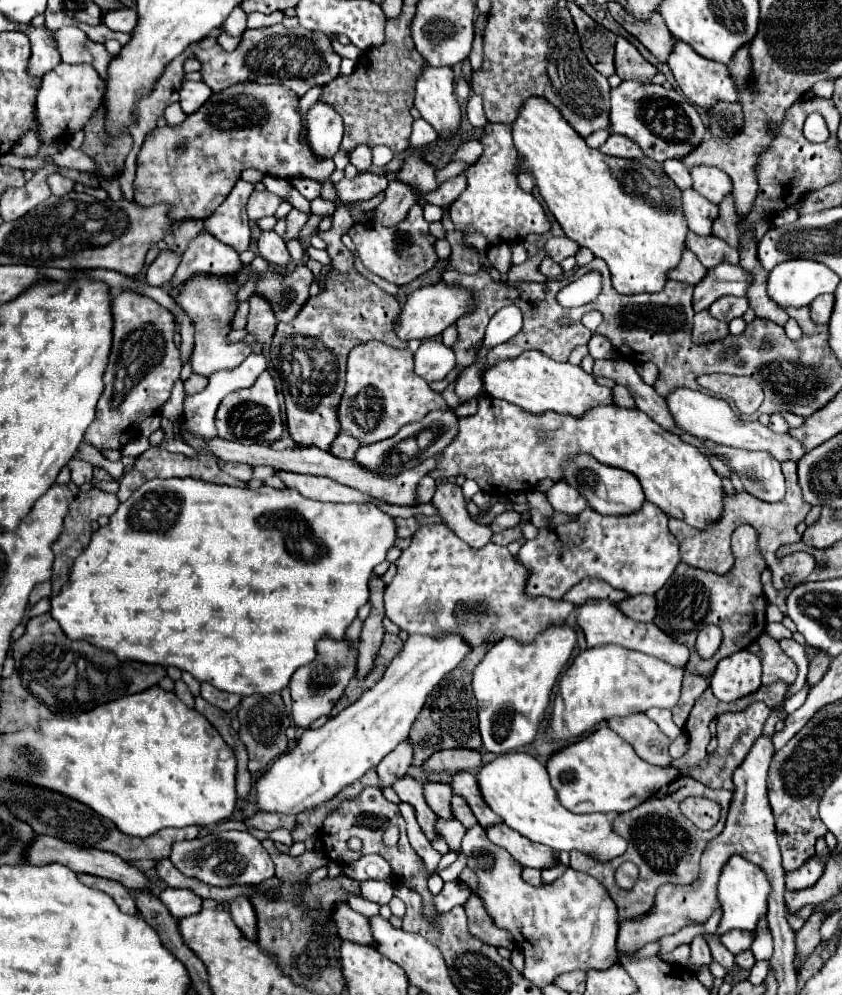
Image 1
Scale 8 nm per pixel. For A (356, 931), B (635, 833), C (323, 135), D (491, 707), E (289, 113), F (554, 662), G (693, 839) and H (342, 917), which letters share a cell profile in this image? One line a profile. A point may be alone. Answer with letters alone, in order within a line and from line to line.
A H
B G
C
D F
E

